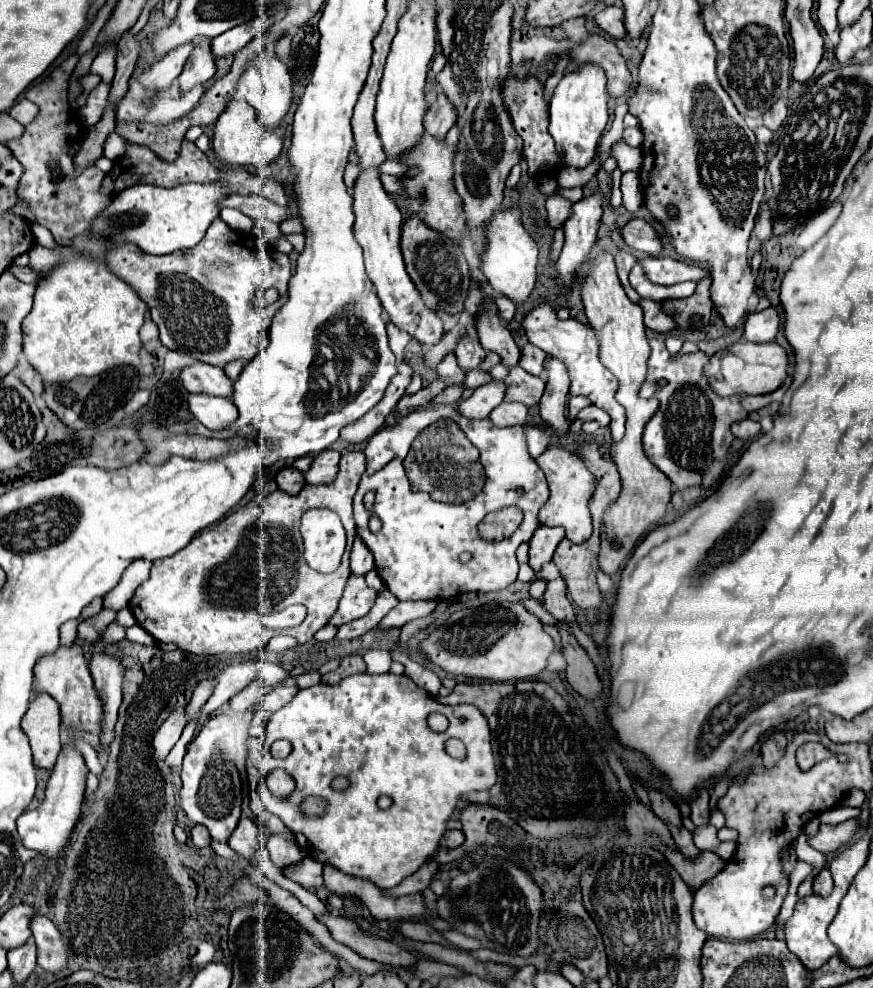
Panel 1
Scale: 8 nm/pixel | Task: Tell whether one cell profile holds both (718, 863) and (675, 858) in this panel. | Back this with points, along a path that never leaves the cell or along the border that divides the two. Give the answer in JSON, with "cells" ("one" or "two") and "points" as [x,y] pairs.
{"cells":"one","points":[[698,875]]}

